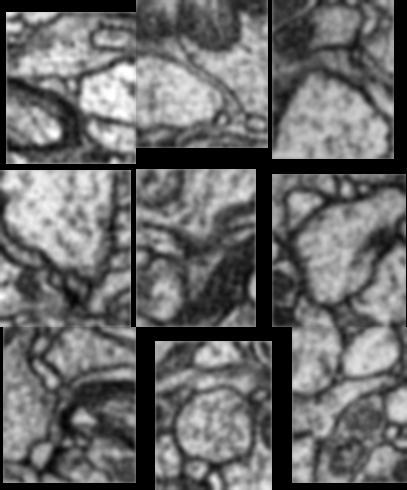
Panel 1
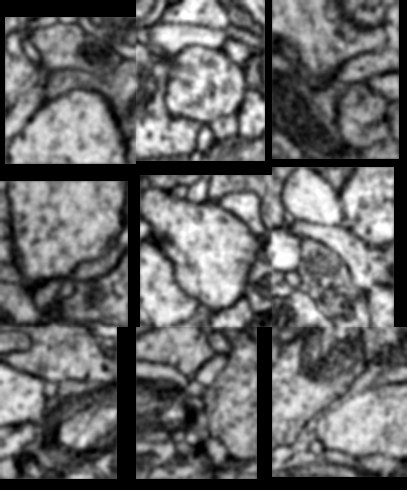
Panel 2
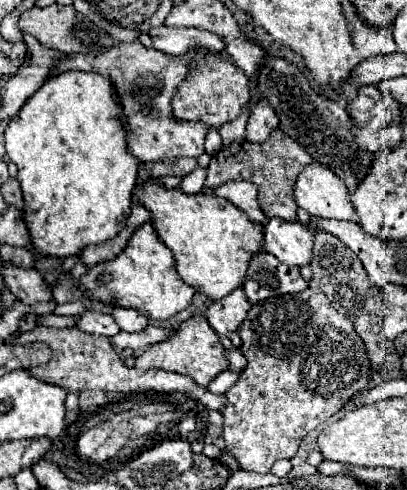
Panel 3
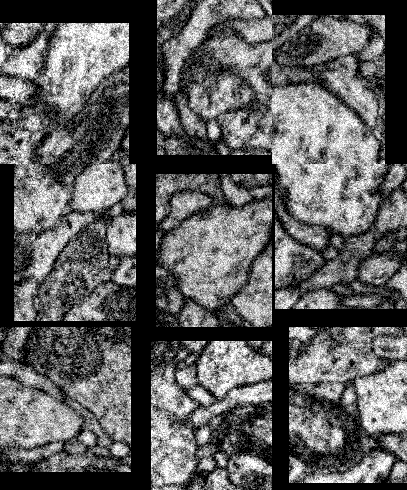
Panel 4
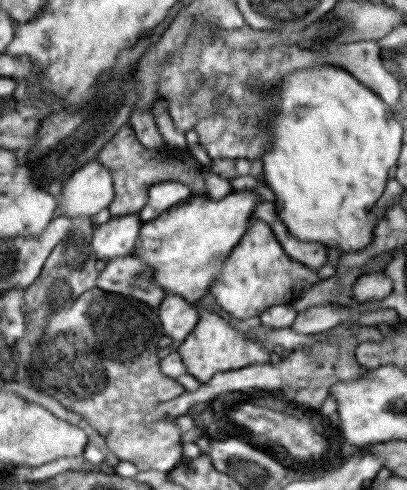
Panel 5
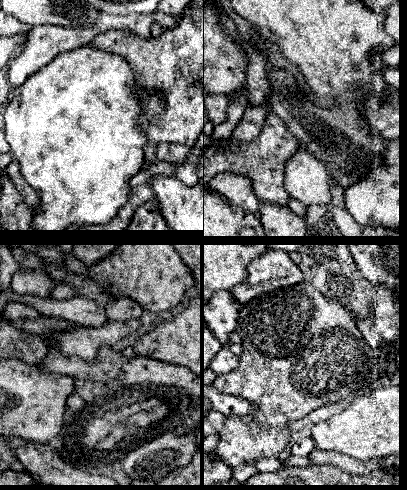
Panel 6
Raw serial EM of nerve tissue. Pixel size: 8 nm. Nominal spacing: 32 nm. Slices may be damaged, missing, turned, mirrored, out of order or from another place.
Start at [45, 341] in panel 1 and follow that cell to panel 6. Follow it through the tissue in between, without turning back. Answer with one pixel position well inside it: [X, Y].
[226, 362]

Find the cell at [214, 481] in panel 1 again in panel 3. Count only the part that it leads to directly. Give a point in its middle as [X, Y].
[214, 139]

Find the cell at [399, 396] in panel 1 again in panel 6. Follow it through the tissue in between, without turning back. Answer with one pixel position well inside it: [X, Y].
[284, 229]

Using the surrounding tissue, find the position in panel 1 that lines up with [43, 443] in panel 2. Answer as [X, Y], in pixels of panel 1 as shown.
[78, 140]

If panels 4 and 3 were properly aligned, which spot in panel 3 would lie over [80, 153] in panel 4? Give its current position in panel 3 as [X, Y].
[319, 131]

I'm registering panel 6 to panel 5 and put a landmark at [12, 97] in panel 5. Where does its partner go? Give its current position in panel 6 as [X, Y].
[386, 88]

